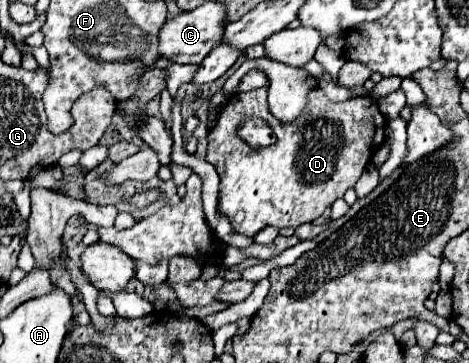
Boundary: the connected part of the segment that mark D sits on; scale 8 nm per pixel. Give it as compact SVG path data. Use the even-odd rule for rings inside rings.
M258 88L250 92L238 92L234 94L226 108L222 108L222 116L218 116L216 126L208 134L208 152L206 160L218 168L220 174L220 210L226 212L226 216L232 222L234 232L254 236L264 226L274 228L296 228L298 224L312 222L318 218L336 198L342 198L346 190L354 188L356 180L360 178L362 170L370 164L370 158L376 148L384 142L384 126L386 118L378 110L378 104L370 96L358 96L346 102L330 102L322 92L316 92L318 104L306 106L306 122L302 122L302 116L294 124L278 124L278 120L268 110L268 88ZM258 116L268 122L272 132L276 134L276 144L266 148L252 148L248 142L244 142L238 136L238 128L246 118Z

